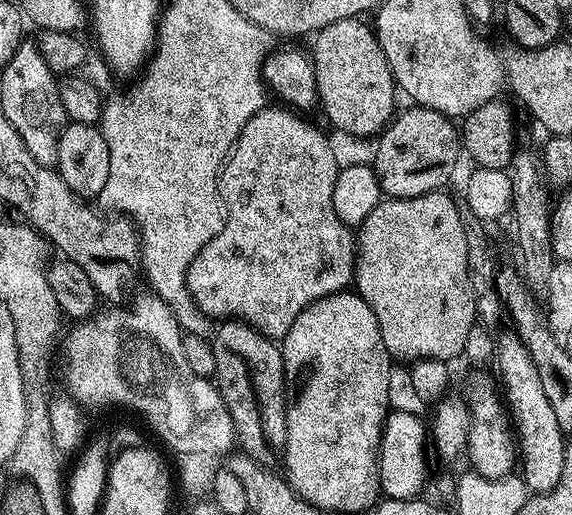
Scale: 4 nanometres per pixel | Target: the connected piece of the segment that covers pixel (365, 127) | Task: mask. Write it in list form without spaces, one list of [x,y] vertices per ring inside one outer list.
[[[362,18],[342,19],[325,25],[314,32],[315,44],[309,50],[309,58],[315,70],[315,93],[318,102],[323,102],[323,111],[327,119],[339,131],[347,135],[378,136],[386,128],[396,114],[395,95],[397,84],[389,69],[389,61],[385,61],[385,53],[370,26],[363,24]]]

